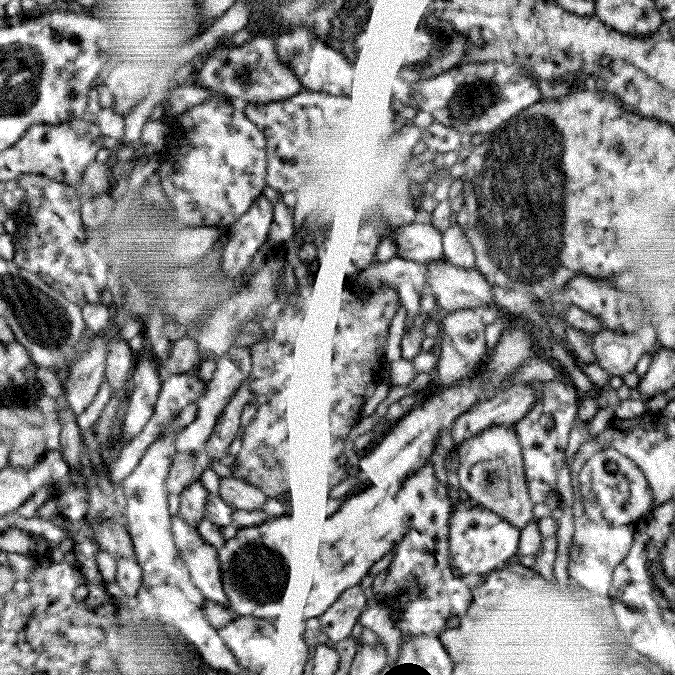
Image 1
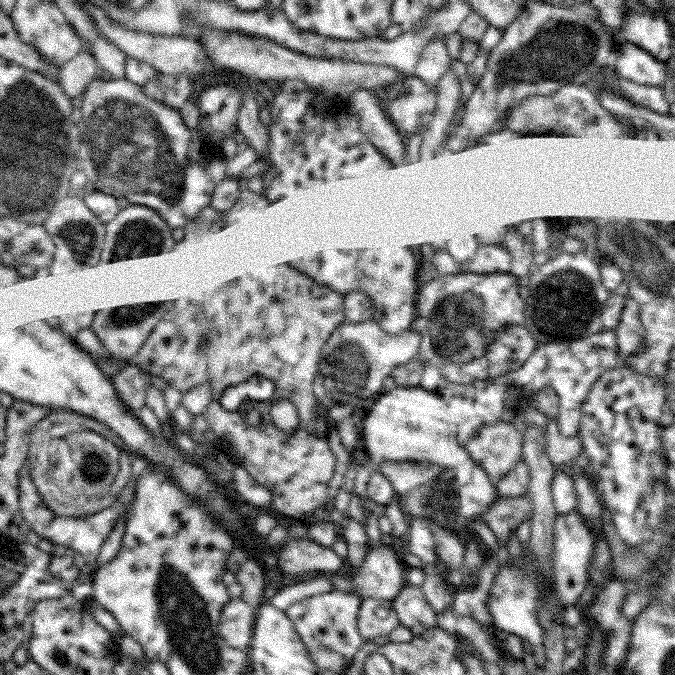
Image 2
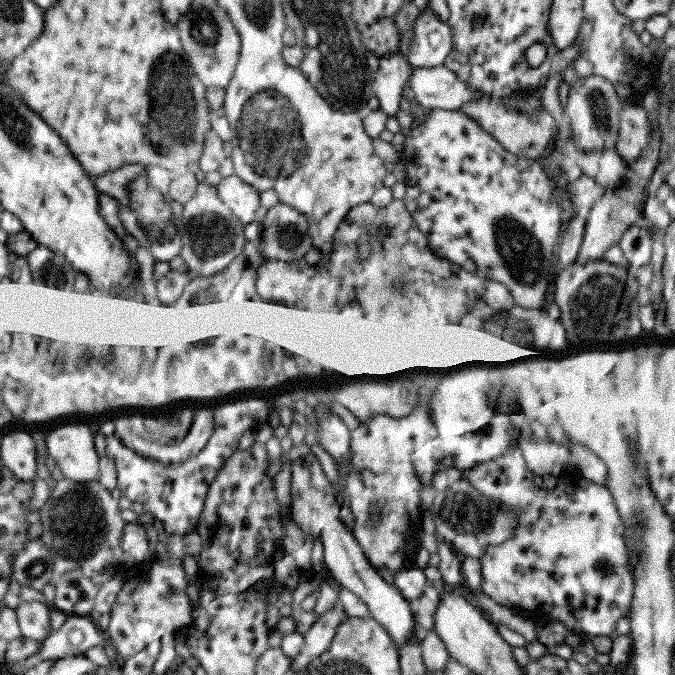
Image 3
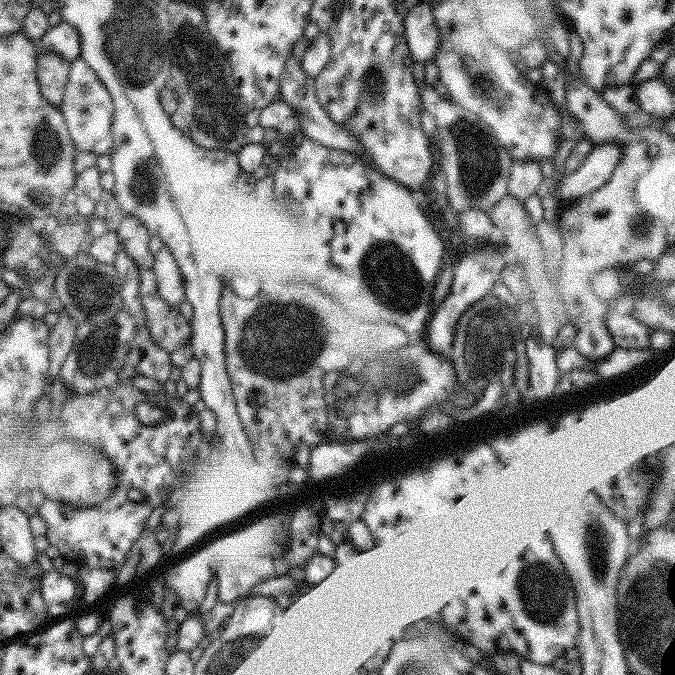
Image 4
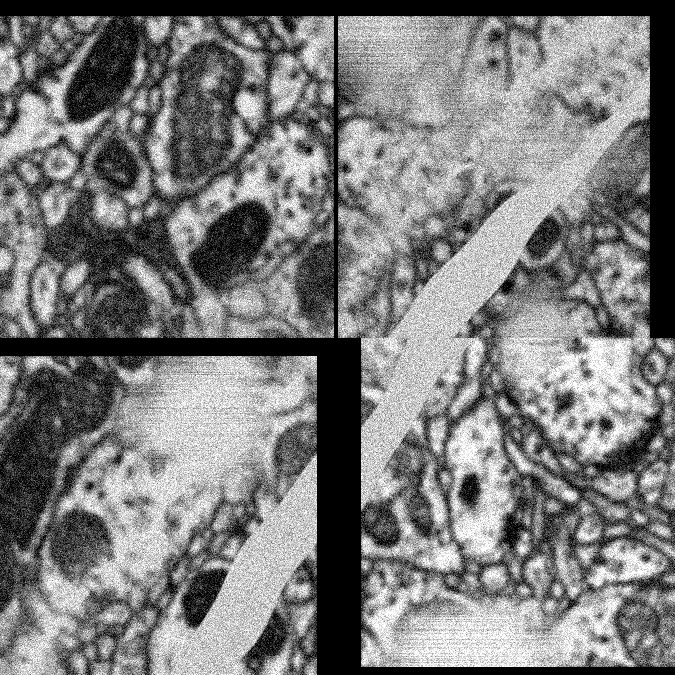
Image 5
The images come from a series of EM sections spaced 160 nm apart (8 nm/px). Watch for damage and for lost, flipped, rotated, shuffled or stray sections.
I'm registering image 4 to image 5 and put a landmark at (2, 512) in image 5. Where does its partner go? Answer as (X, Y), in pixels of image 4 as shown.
(616, 547)

